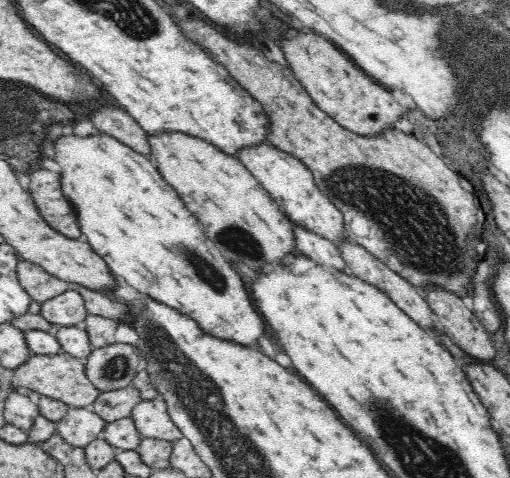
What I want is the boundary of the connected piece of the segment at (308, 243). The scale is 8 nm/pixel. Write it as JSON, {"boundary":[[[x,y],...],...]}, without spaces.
{"boundary":[[[295,223],[292,224],[292,233],[294,233],[294,244],[297,250],[311,255],[316,262],[323,263],[331,269],[335,267],[337,270],[348,270],[344,259],[340,257],[340,251],[331,240]]]}

